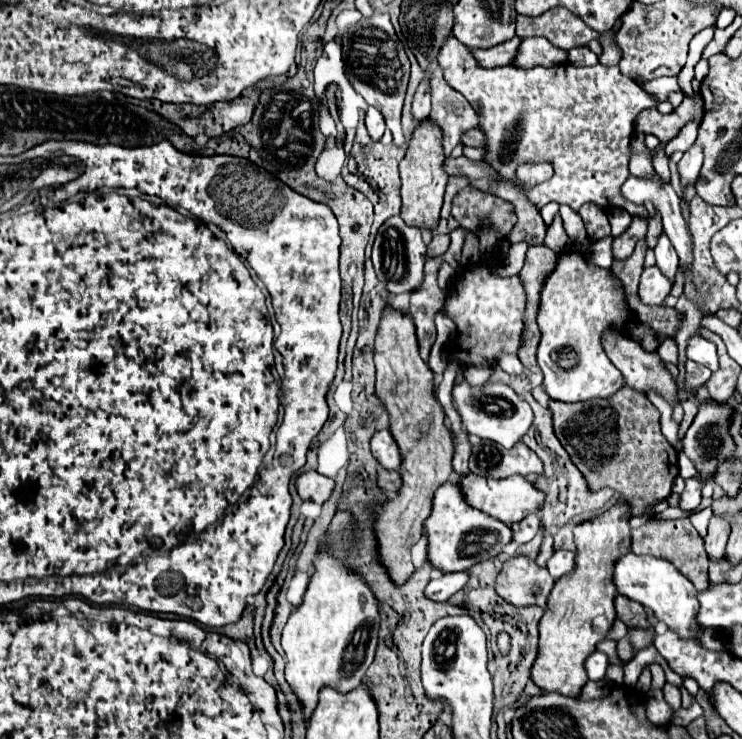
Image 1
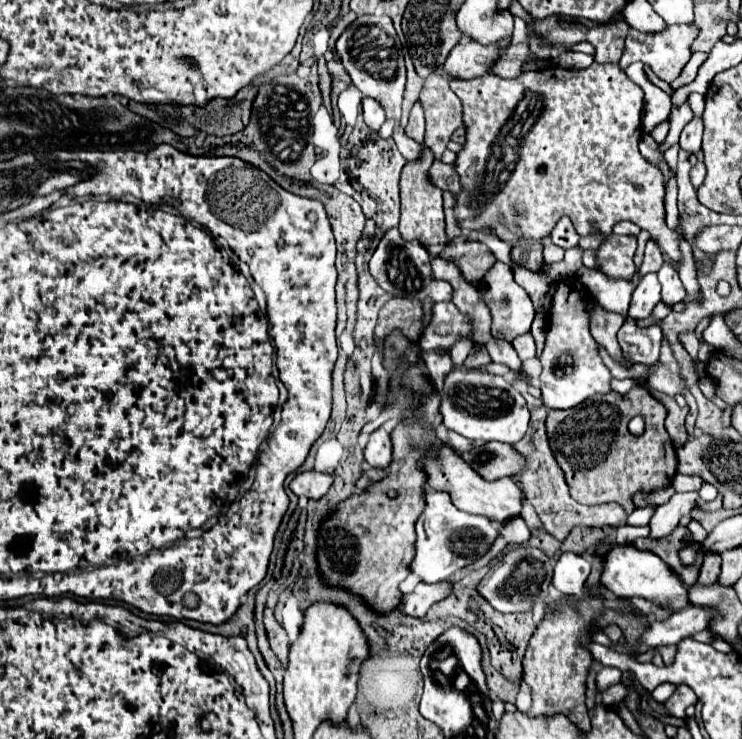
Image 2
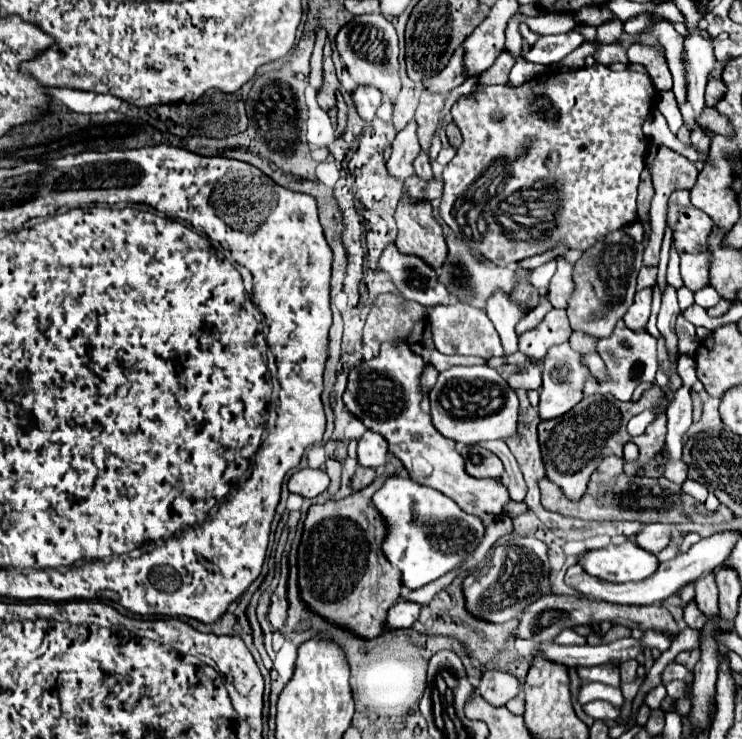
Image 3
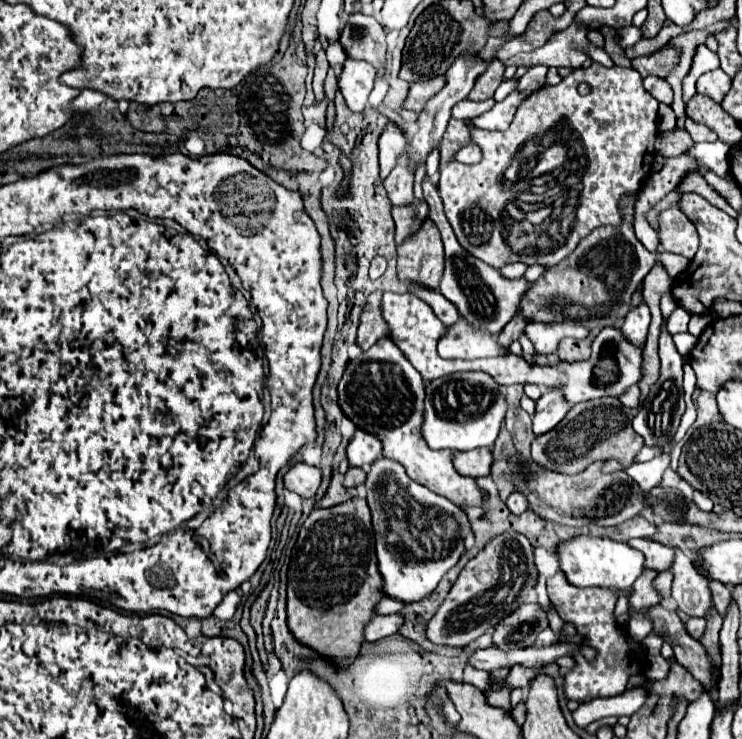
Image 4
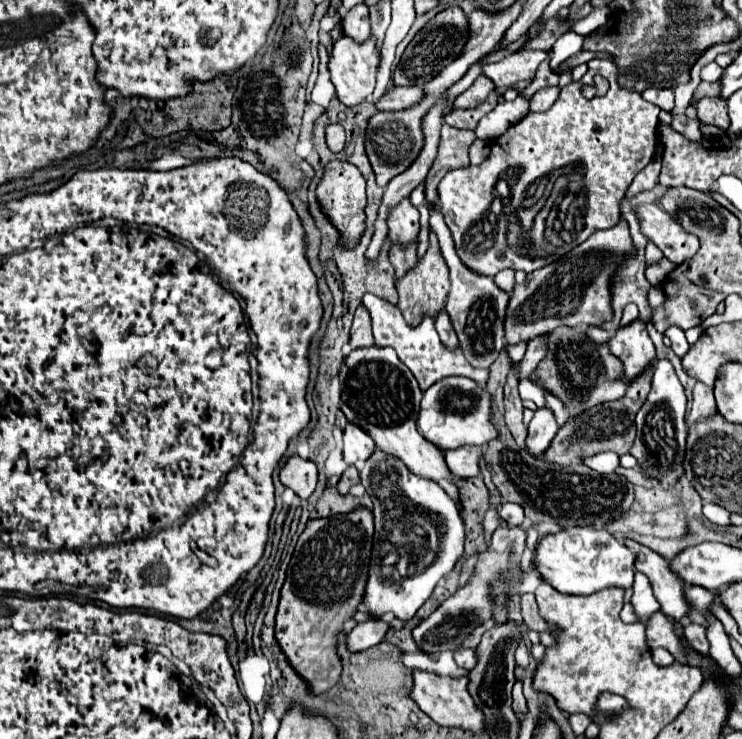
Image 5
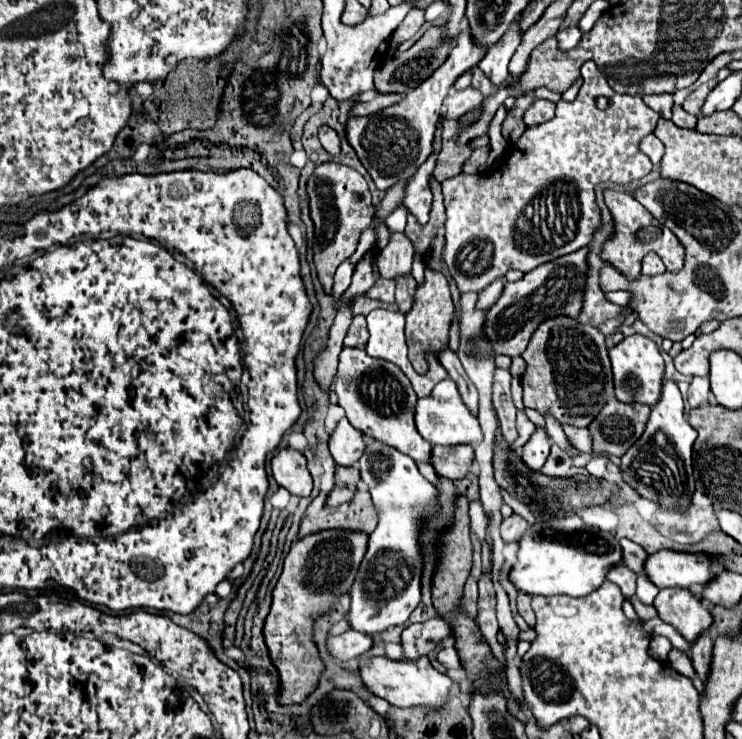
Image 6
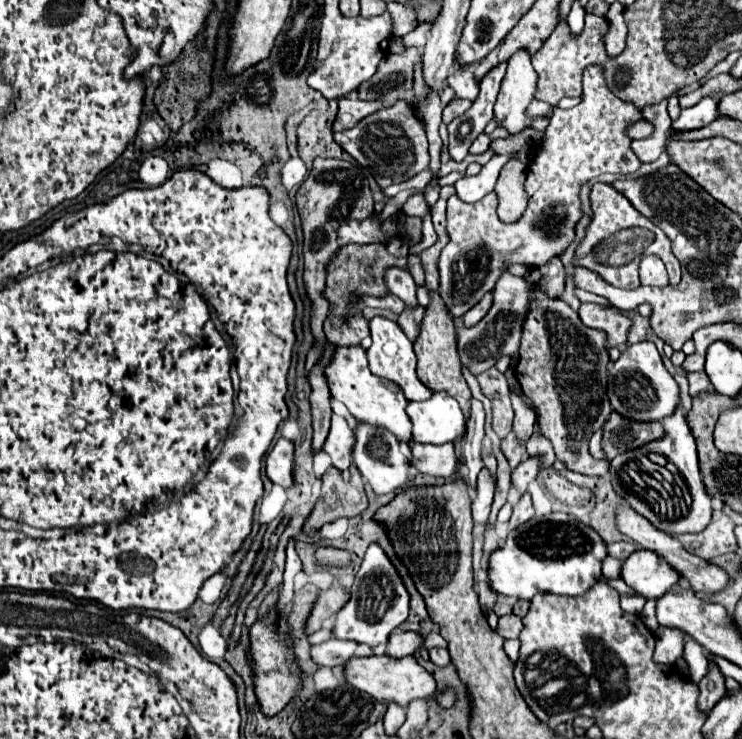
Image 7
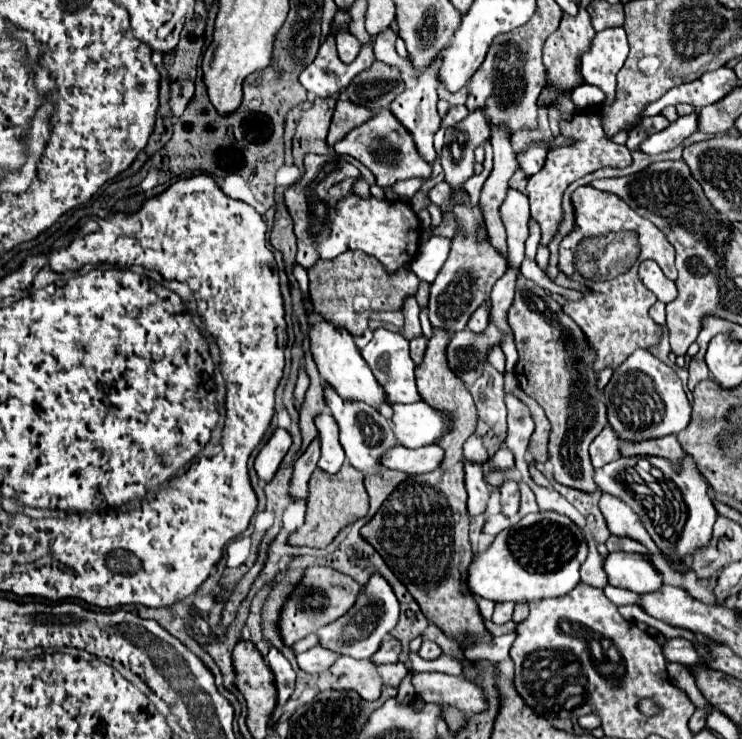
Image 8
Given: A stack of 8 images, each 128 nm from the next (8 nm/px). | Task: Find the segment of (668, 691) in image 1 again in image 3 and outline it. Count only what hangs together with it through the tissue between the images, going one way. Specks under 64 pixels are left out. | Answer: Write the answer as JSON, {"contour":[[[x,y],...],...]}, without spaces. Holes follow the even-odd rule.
{"contour":[[[656,686],[656,688],[650,692],[646,704],[648,704],[652,710],[658,710],[664,698],[666,698],[666,688],[664,688],[664,686]]]}

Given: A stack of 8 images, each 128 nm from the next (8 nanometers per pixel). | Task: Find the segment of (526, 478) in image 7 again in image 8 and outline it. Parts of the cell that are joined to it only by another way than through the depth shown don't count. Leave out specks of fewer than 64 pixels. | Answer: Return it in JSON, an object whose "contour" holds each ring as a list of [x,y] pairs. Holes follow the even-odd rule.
{"contour":[[[506,480],[500,488],[502,492],[502,512],[510,518],[516,516],[518,506],[520,506],[520,490],[518,490],[518,482],[516,480]]]}

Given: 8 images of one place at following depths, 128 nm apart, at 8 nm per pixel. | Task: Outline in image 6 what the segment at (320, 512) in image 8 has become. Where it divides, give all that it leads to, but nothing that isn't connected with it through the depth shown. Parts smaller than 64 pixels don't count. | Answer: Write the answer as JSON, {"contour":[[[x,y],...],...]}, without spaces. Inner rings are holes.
{"contour":[[[338,466],[336,468],[336,484],[326,500],[326,506],[340,506],[348,500],[352,500],[354,492],[356,492],[356,484],[360,480],[360,472],[358,468],[344,468],[344,466]]]}

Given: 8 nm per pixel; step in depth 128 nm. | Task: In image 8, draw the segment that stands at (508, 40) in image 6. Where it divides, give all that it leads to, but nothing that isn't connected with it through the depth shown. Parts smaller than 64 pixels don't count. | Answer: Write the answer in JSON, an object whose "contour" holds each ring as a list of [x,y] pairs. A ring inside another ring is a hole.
{"contour":[[[476,108],[456,126],[446,128],[446,140],[442,150],[442,168],[446,182],[452,190],[462,188],[462,182],[474,174],[474,148],[484,144],[490,136],[490,124],[486,120],[486,108]]]}

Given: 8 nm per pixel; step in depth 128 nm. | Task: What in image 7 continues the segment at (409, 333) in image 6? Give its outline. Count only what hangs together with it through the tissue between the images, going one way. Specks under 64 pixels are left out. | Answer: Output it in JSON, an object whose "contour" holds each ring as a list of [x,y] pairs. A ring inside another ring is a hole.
{"contour":[[[430,290],[430,304],[426,306],[426,314],[420,322],[420,330],[414,340],[414,352],[418,358],[418,378],[434,392],[438,392],[438,390],[452,392],[452,396],[458,400],[458,404],[466,412],[466,408],[470,406],[468,400],[472,394],[460,372],[460,358],[456,352],[456,332],[454,332],[452,316],[450,316],[446,304],[442,302],[442,296],[438,290]]]}

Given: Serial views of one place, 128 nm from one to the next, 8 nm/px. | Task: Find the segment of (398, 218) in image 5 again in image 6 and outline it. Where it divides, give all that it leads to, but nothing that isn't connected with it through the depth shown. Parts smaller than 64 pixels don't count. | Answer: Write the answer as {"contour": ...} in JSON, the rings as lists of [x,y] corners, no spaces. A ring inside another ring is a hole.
{"contour":[[[390,232],[388,246],[378,256],[378,270],[384,278],[410,274],[414,244],[404,232]]]}

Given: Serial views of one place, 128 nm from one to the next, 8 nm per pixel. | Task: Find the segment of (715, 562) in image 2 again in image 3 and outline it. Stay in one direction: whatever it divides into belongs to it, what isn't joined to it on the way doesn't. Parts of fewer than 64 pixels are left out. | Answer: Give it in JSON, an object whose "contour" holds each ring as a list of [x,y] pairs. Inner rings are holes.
{"contour":[[[714,572],[700,576],[692,582],[696,588],[696,604],[706,616],[714,616],[718,612],[718,590],[714,582]]]}

